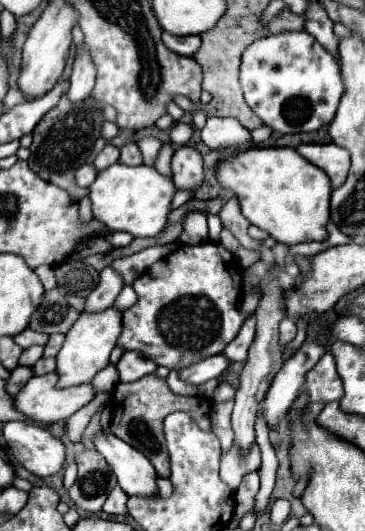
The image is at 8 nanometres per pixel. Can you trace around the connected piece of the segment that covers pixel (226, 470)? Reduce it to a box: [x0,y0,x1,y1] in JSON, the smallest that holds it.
[221,444,261,488]

